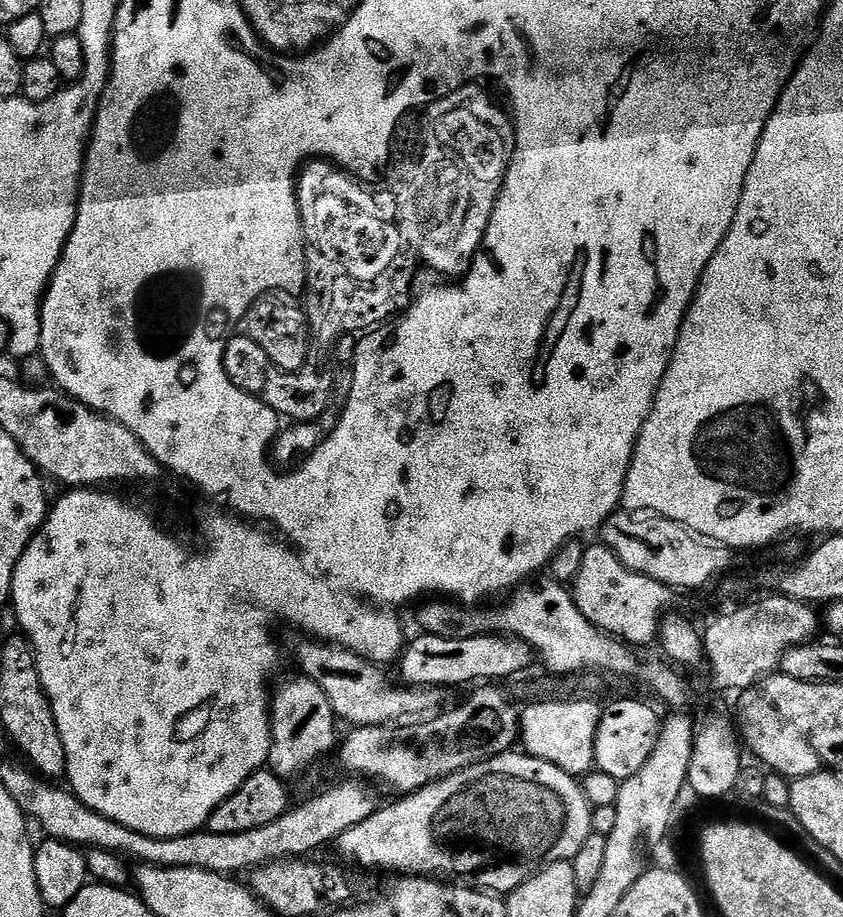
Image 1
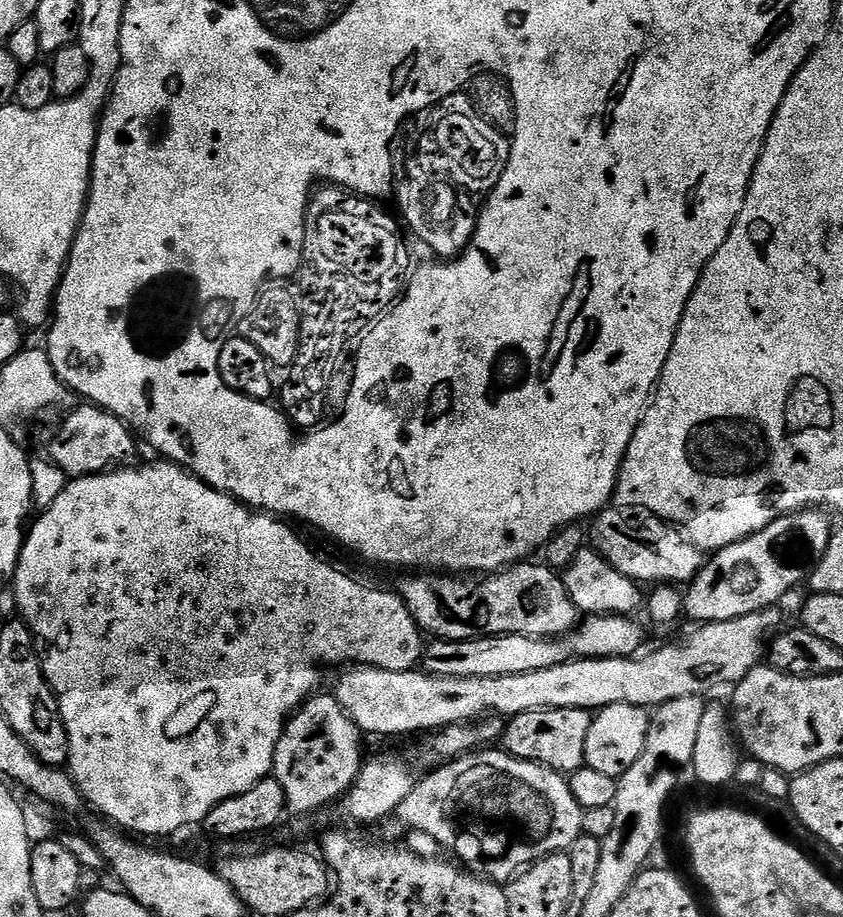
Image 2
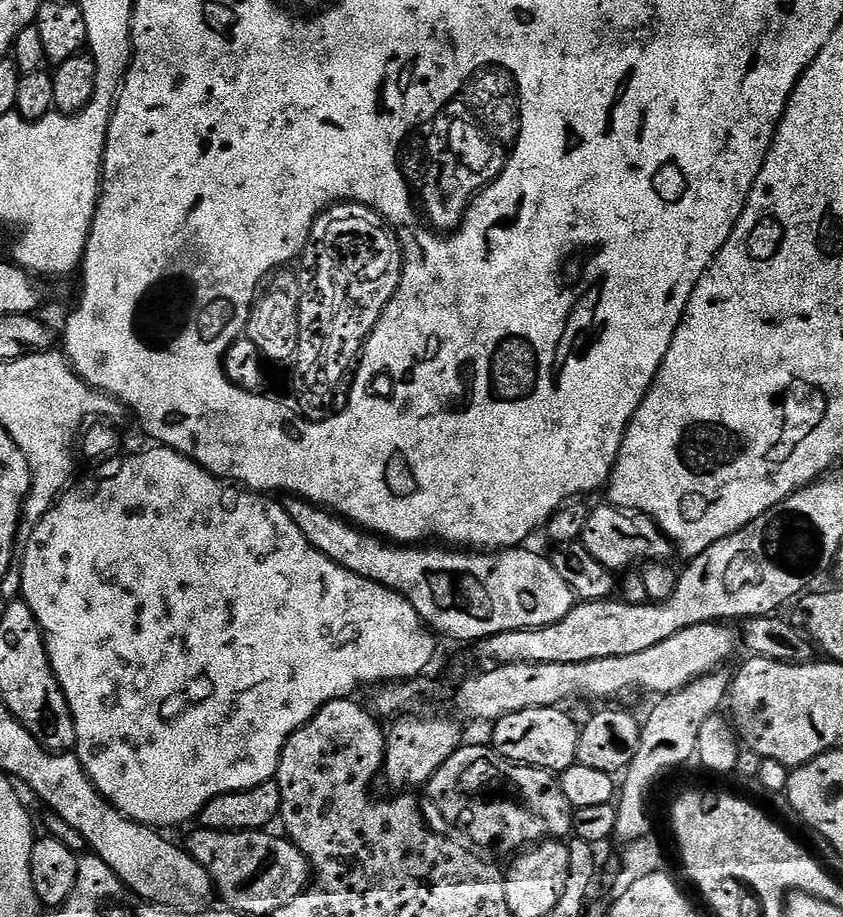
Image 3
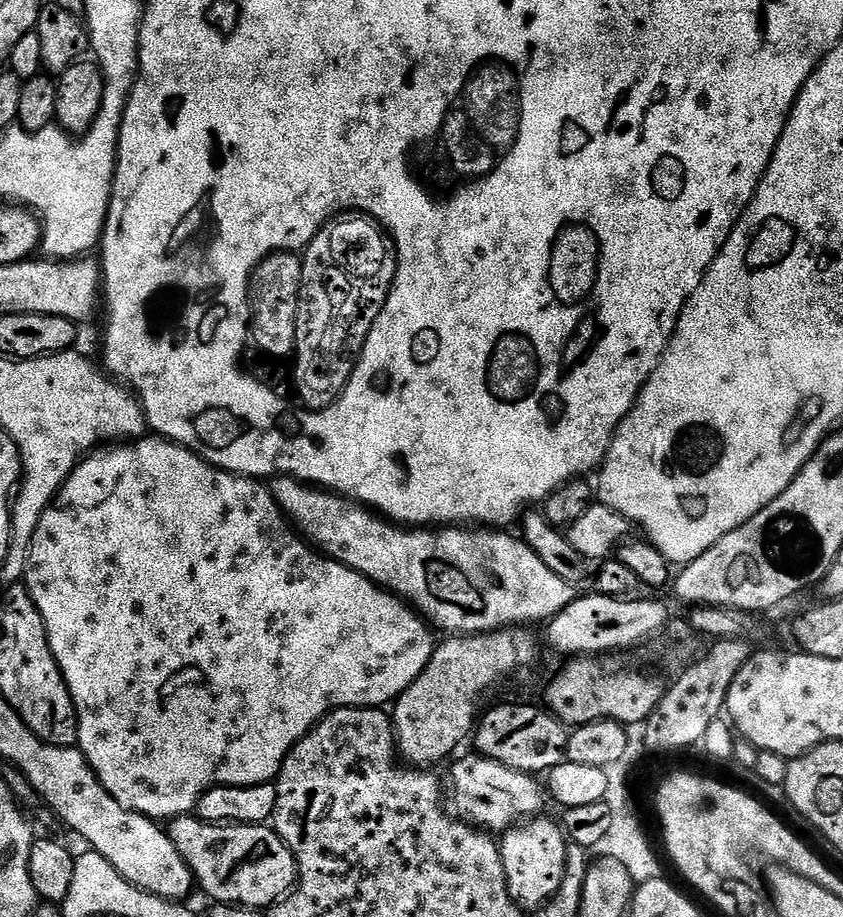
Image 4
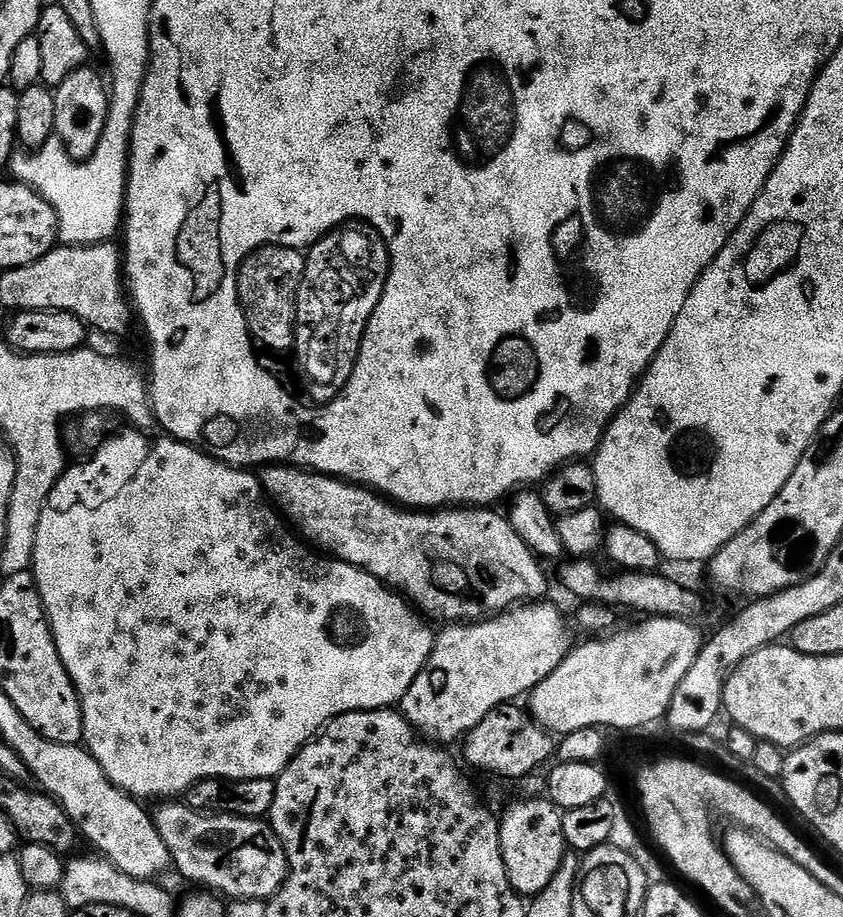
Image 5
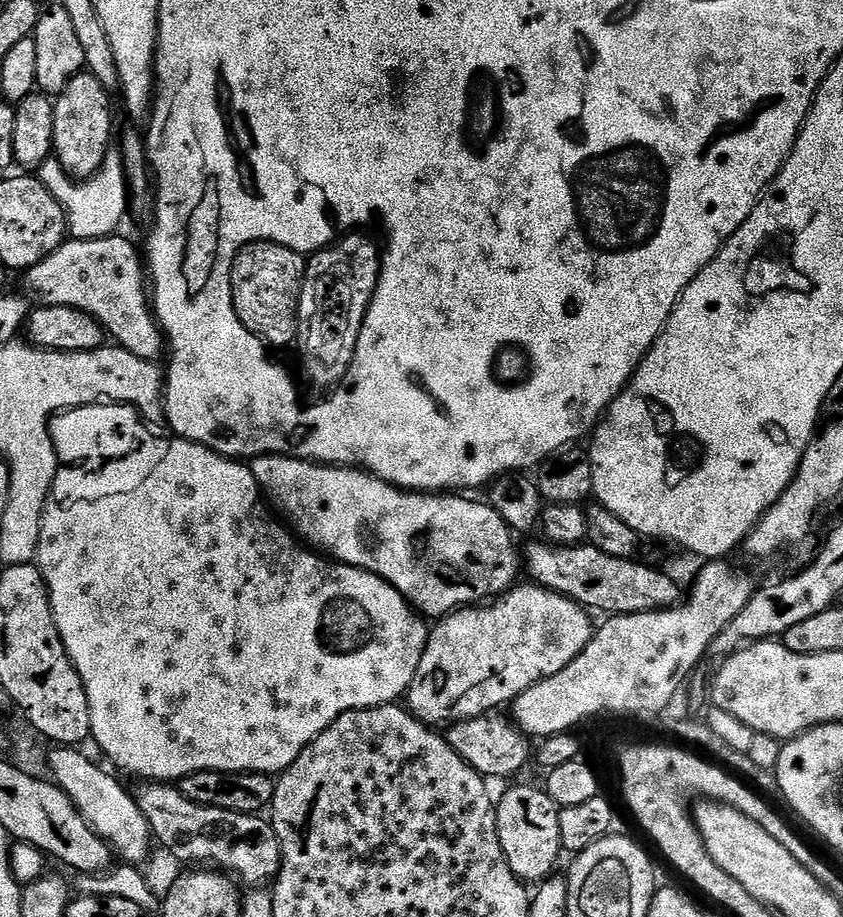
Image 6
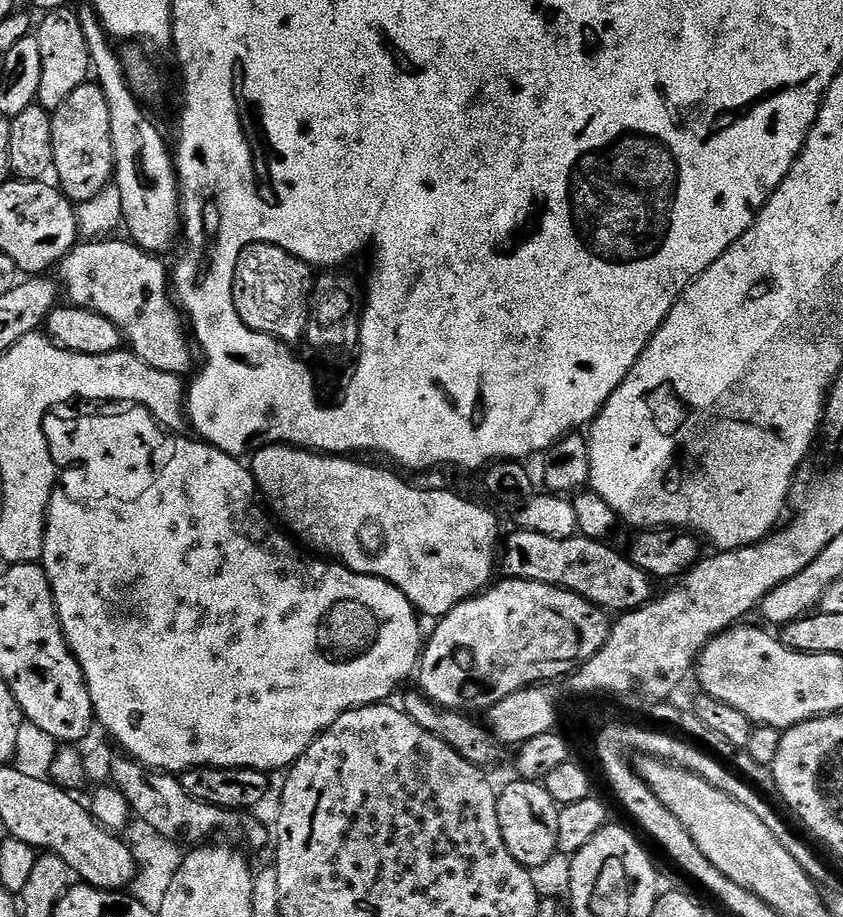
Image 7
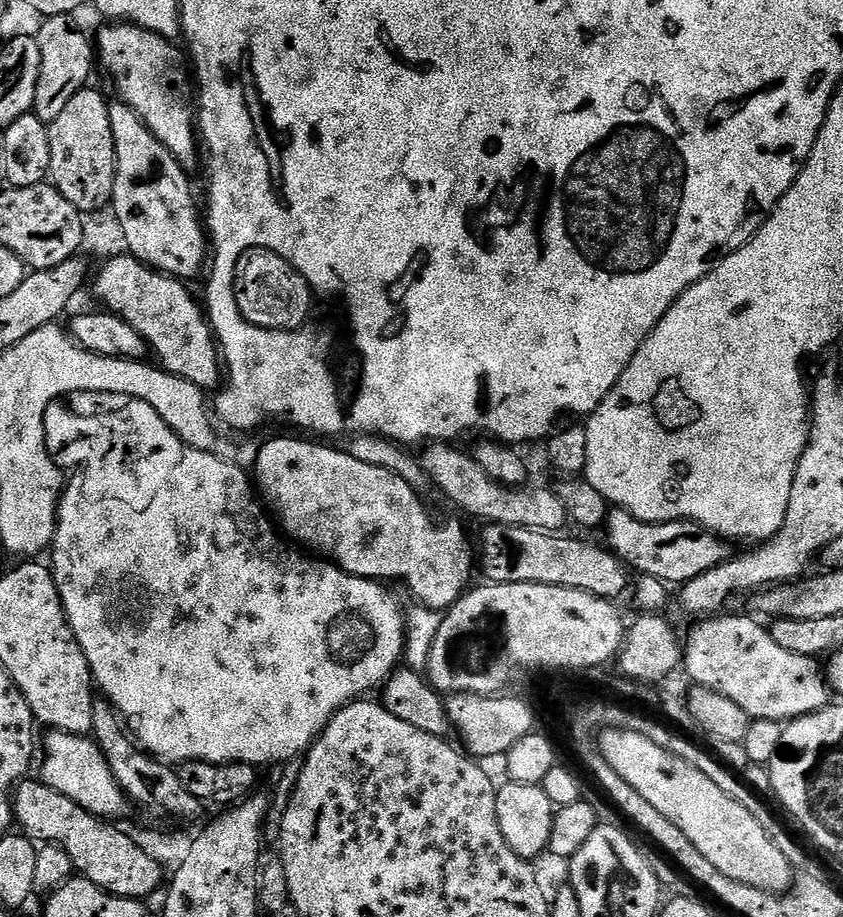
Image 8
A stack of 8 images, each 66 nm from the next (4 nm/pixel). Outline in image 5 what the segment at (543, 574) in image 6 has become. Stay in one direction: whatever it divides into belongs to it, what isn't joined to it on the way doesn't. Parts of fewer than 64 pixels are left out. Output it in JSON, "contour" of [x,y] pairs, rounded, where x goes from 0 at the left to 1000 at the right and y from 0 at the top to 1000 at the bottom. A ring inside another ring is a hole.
{"contour":[[[679,609],[673,613],[665,614],[664,619],[664,637],[679,650],[684,650],[688,656],[700,659],[719,659],[730,661],[732,664],[746,663],[750,667],[764,667],[769,672],[789,672],[790,674],[804,674],[813,676],[820,680],[830,678],[830,675],[840,667],[840,659],[826,646],[820,646],[816,641],[810,641],[802,632],[796,632],[792,628],[783,628],[782,623],[776,624],[746,624],[744,622],[732,623],[732,628],[720,628],[709,616],[706,615],[706,610],[702,609]]]}

